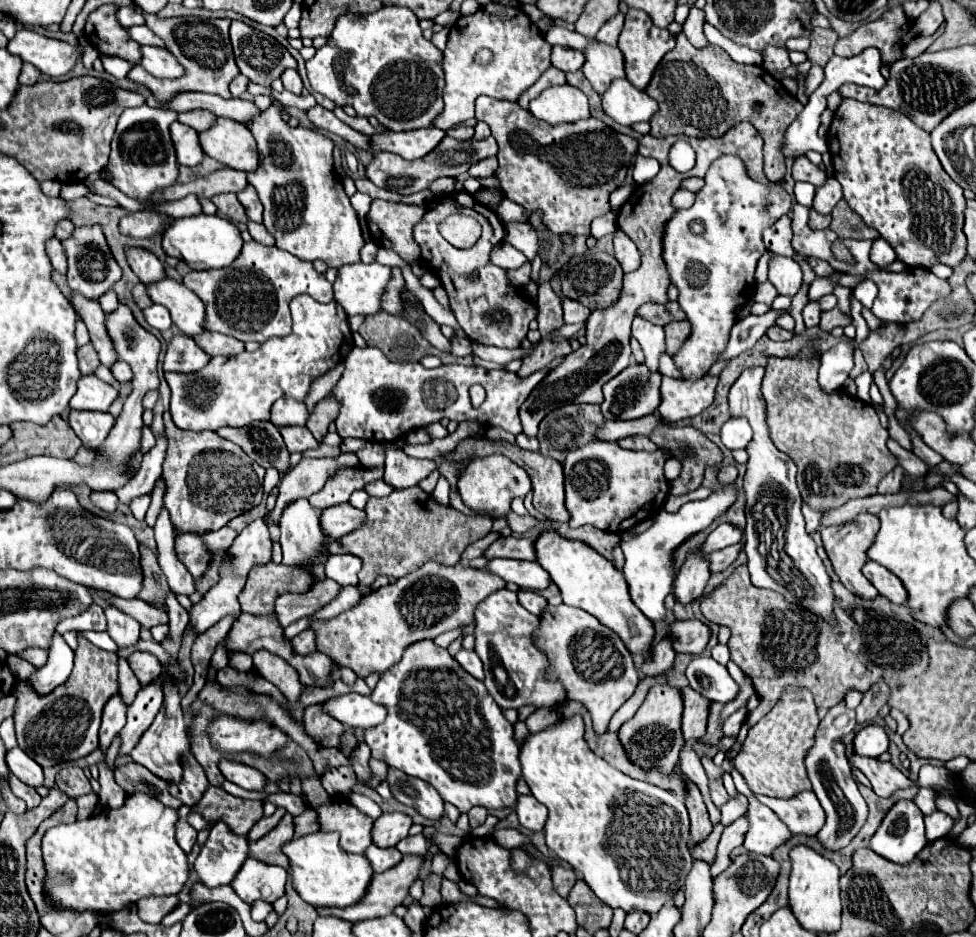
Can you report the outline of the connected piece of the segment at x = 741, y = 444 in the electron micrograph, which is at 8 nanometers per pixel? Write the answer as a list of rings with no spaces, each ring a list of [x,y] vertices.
[[[730,418],[720,430],[720,438],[722,438],[722,444],[730,450],[746,448],[746,444],[752,440],[752,428],[748,420]]]

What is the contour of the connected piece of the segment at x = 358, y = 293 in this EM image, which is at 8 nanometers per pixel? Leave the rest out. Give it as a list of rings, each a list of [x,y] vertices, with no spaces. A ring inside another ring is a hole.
[[[378,262],[346,264],[338,268],[334,282],[334,300],[348,316],[372,314],[380,310],[380,296],[390,280],[390,268]]]

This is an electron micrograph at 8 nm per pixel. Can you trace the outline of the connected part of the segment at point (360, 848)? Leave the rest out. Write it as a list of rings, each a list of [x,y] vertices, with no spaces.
[[[330,798],[326,804],[316,808],[318,824],[322,832],[338,832],[340,846],[352,854],[364,854],[364,850],[372,844],[372,818],[360,812],[356,806],[348,802],[348,798]]]

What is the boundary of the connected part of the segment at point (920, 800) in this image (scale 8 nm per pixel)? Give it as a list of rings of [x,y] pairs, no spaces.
[[[920,788],[918,790],[918,796],[914,798],[914,804],[924,812],[924,814],[930,814],[930,812],[934,812],[936,810],[936,798],[940,796],[940,794],[946,794],[946,796],[954,796],[952,794],[952,790],[944,790],[944,792],[936,792],[934,788]]]

